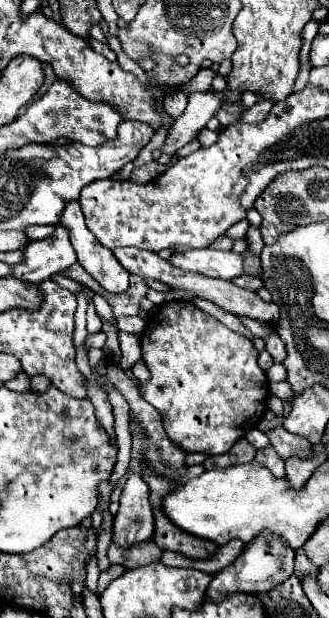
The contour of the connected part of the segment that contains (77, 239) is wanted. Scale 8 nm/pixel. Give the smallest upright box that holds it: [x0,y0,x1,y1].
[61,201,129,293]

